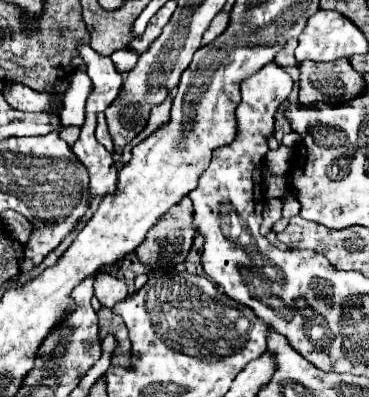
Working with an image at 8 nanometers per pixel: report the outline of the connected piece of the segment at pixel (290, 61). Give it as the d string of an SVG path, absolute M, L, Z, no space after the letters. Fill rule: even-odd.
M290 40L278 54L274 60L278 66L286 68L286 66L298 66L298 60L294 58L294 40Z

